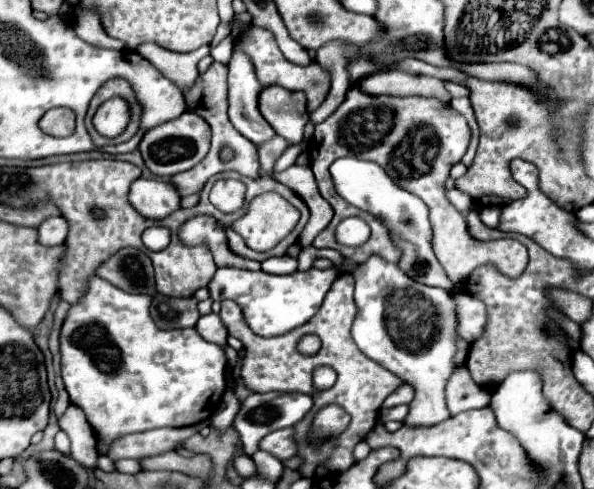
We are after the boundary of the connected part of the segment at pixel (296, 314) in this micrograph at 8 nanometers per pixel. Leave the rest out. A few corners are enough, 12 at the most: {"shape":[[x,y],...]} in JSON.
{"shape":[[221,267],[233,299],[257,335],[283,335],[321,307],[339,269],[269,275]]}

